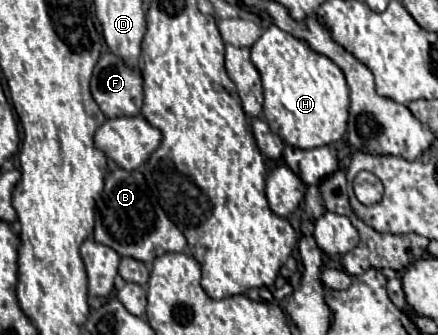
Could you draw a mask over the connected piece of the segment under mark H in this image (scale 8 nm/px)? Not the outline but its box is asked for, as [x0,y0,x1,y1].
[251,24,349,148]

